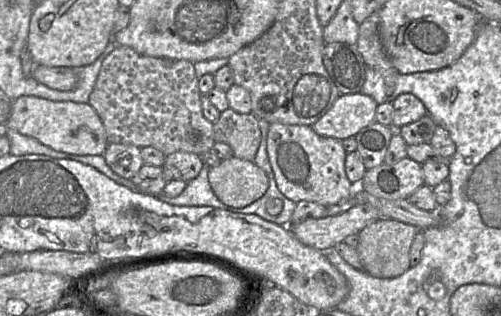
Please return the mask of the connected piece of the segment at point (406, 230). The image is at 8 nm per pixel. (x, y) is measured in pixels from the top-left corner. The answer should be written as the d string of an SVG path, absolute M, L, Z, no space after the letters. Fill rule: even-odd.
M379 219L359 232L357 251L364 271L377 278L394 278L410 268L410 247L418 233L414 225L393 219Z

